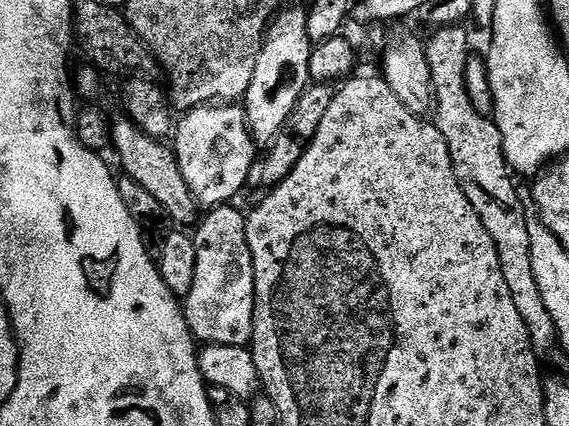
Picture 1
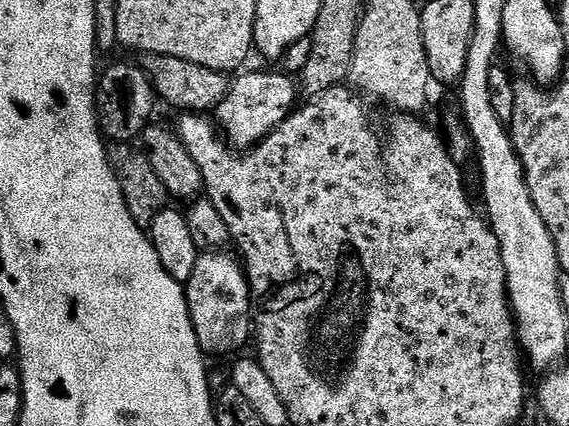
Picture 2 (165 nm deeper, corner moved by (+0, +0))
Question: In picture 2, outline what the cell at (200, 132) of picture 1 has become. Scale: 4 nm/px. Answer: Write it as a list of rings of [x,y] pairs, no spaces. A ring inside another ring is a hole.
[[[280,70],[278,72],[248,71],[241,71],[235,77],[237,80],[233,79],[229,83],[226,98],[222,98],[220,104],[214,109],[214,120],[218,125],[219,131],[222,133],[223,139],[227,140],[229,145],[236,150],[247,150],[260,143],[261,140],[264,140],[287,118],[298,104],[298,101],[296,101],[296,88],[298,92],[298,84],[297,81],[296,84],[292,81],[295,79],[291,75],[285,74]]]

